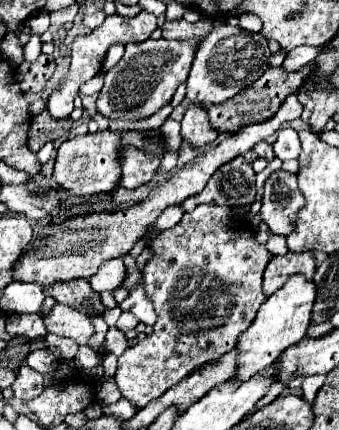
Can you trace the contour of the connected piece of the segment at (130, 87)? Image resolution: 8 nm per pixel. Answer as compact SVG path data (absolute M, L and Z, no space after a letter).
M147 39L143 43L125 45L125 55L105 73L105 85L97 97L97 111L107 119L145 119L157 113L173 99L179 83L189 75L189 67L199 41L167 41Z

